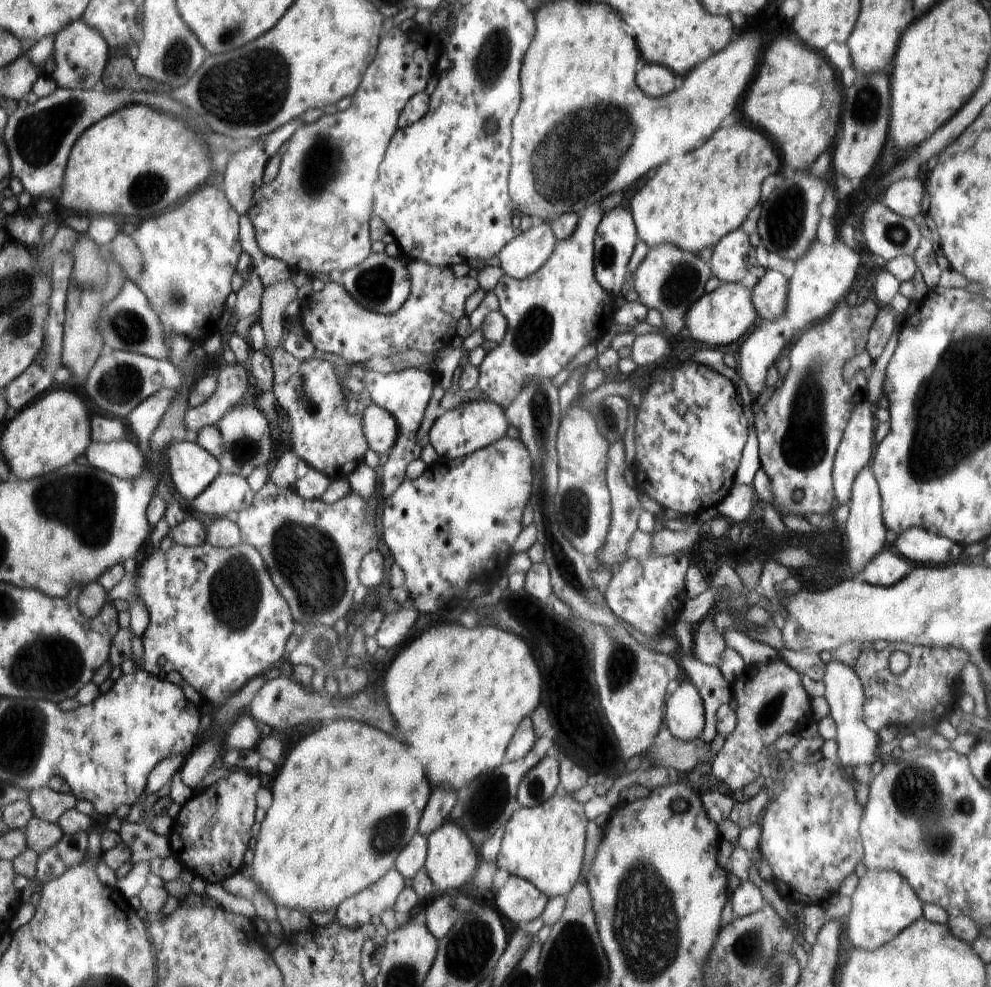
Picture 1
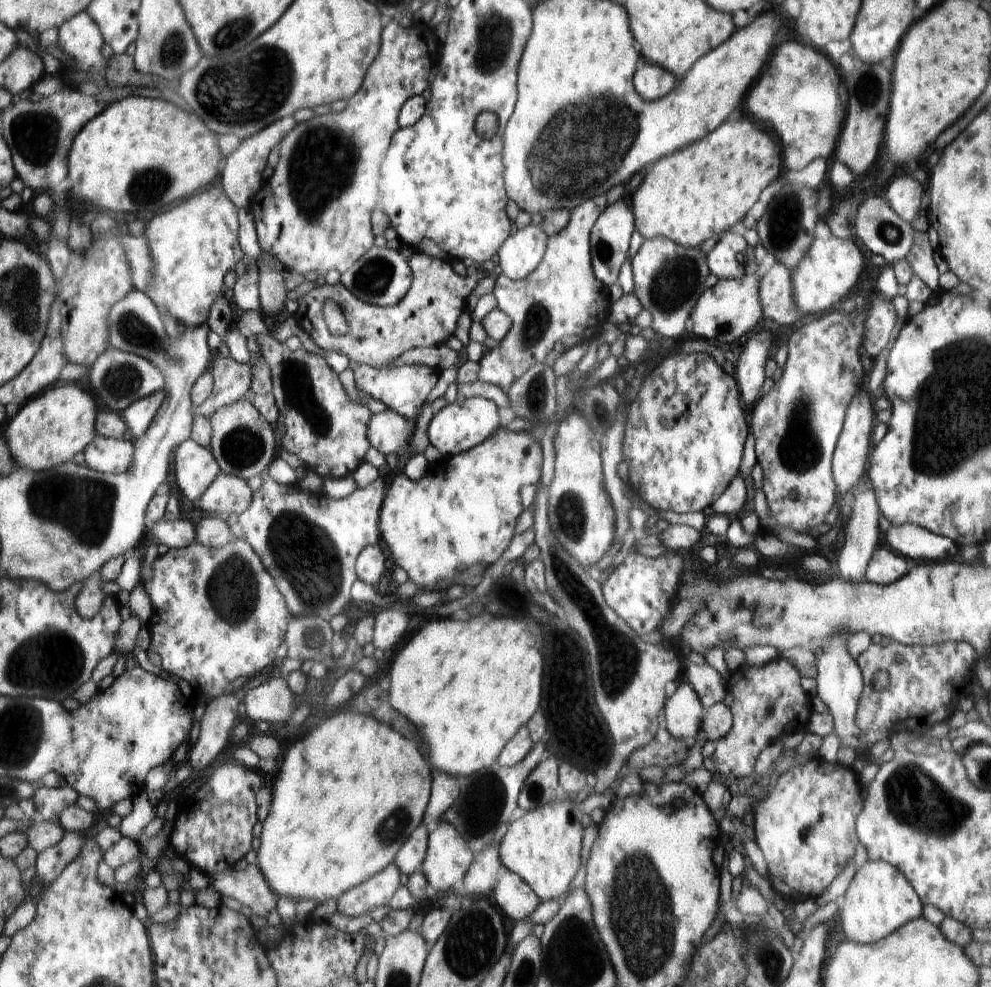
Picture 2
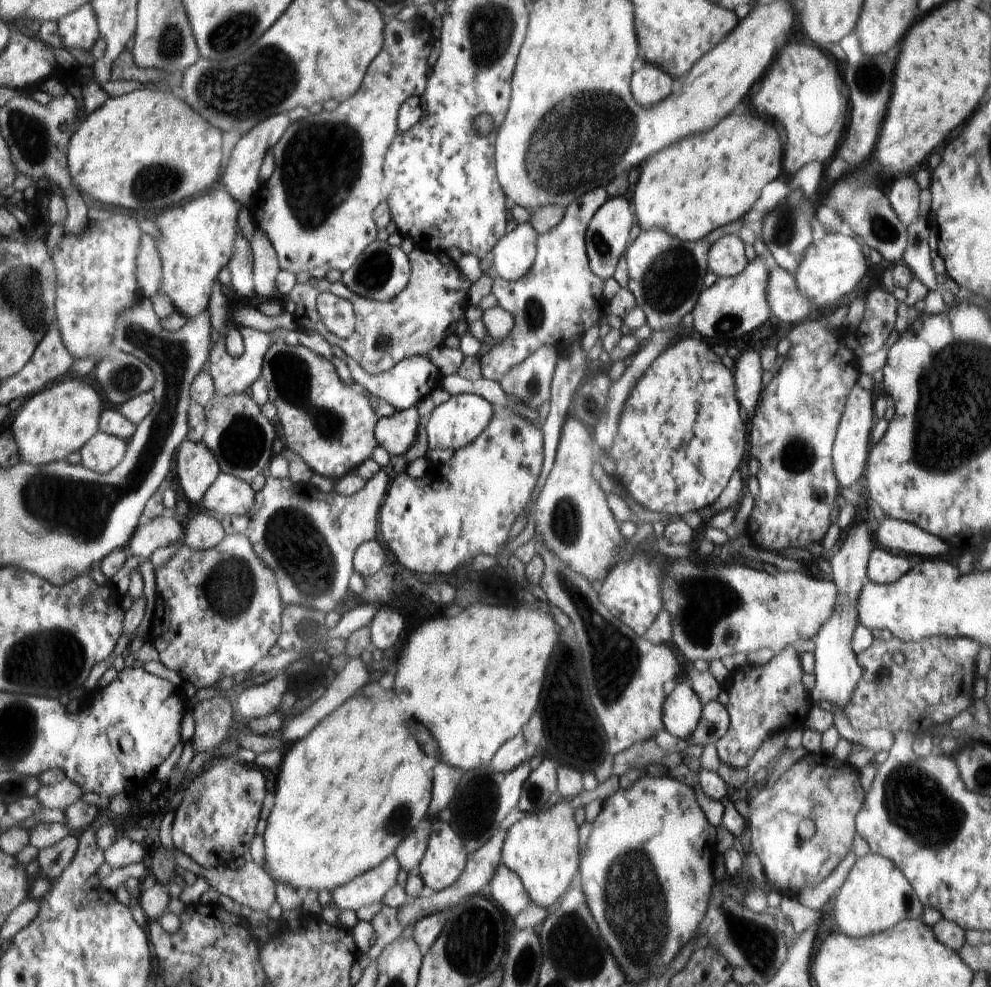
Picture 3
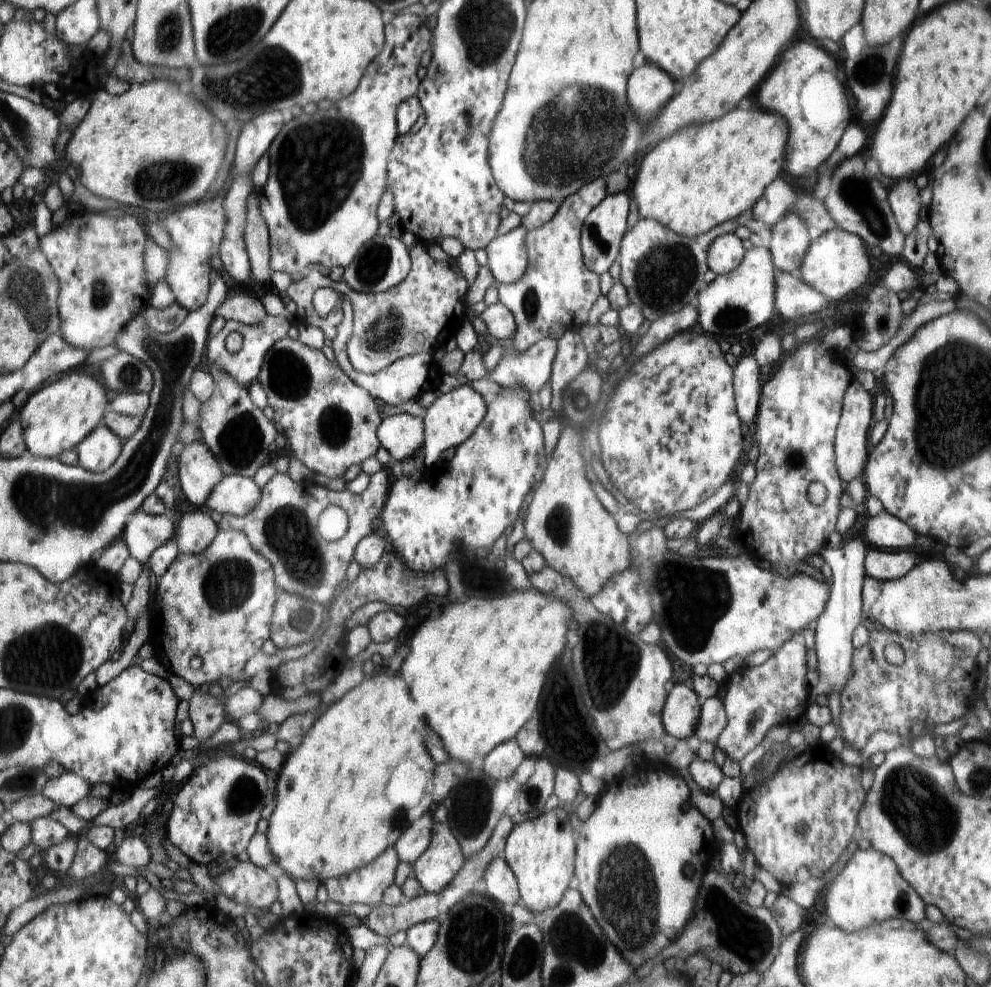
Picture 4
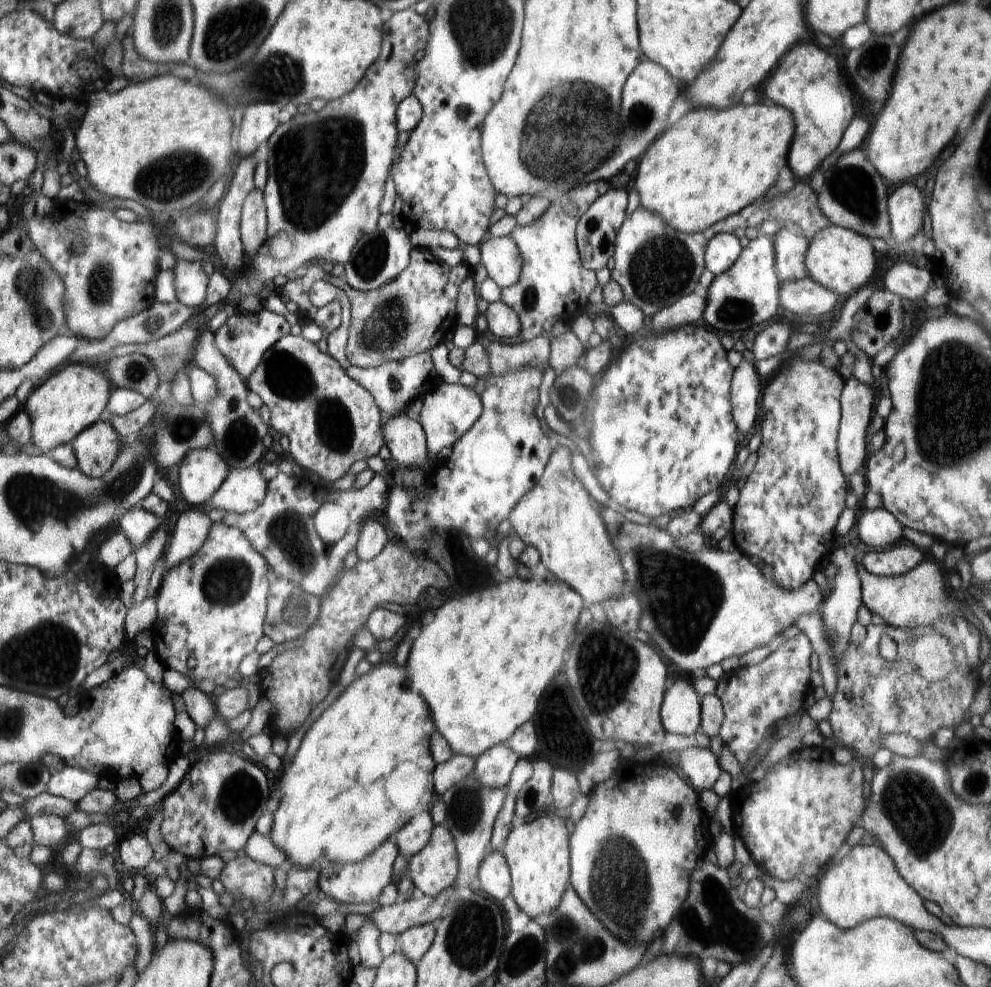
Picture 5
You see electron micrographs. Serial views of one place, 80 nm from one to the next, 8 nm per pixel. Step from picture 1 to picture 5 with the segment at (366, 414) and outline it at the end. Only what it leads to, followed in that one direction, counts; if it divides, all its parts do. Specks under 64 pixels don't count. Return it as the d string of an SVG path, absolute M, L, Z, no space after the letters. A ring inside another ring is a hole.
M407 414L388 418L384 436L392 459L396 460L401 468L420 467L426 470L436 464L430 456L424 428L418 420L412 420Z

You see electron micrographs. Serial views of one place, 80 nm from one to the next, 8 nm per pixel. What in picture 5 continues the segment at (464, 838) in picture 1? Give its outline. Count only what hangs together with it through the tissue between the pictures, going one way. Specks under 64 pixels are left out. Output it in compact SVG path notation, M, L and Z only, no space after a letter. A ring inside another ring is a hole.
M443 825L434 826L429 842L410 861L408 874L418 894L438 897L457 881L460 873L452 832Z

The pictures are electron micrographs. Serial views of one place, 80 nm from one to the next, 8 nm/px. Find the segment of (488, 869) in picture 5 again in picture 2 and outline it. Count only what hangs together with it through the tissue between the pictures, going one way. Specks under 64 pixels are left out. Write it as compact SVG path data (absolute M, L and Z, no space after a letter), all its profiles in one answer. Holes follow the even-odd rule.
M508 870L496 882L491 897L502 913L516 923L530 916L542 902L520 875Z

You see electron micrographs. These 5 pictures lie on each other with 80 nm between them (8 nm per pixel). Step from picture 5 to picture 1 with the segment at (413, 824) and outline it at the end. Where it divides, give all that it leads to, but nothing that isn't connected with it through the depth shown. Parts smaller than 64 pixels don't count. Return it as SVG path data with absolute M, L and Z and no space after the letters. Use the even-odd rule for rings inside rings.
M416 832L412 840L402 848L395 861L395 870L400 872L403 878L414 878L420 870L424 869L427 858L427 837Z

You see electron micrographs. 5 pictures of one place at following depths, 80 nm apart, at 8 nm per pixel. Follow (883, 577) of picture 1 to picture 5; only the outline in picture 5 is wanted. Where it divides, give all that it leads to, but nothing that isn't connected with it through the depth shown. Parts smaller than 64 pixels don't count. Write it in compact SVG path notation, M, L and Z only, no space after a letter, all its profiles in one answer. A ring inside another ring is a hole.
M899 542L888 552L868 552L862 565L868 573L890 577L906 575L922 562L921 549L918 550L913 544Z

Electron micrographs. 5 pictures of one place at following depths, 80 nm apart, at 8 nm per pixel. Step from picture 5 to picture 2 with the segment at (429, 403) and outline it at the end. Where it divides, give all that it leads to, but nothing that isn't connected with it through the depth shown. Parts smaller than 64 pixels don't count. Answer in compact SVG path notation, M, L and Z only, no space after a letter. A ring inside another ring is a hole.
M460 397L452 404L446 404L440 412L434 414L428 427L430 445L440 450L444 455L456 455L482 444L486 438L490 438L498 430L500 418L498 408L492 400L479 397Z

